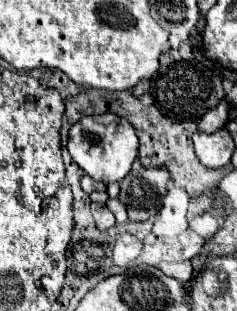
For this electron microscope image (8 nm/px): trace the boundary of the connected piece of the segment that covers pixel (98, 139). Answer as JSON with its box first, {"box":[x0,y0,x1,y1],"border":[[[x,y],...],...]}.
{"box":[68,115,138,185],"border":[[[88,115],[70,129],[68,151],[84,173],[88,173],[94,181],[102,181],[108,185],[114,181],[122,181],[126,173],[130,173],[130,167],[138,157],[138,137],[134,127],[120,115]]]}

